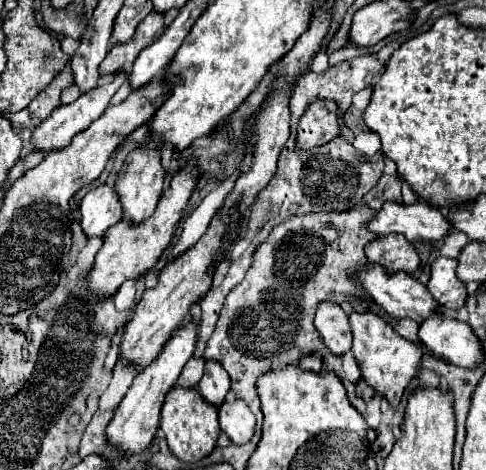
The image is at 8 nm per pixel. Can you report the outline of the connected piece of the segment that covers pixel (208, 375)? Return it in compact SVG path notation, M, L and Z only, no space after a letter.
M206 361L204 377L198 383L198 391L208 403L220 407L226 399L226 393L230 391L230 377L226 369L222 369L222 365L218 365L216 361Z

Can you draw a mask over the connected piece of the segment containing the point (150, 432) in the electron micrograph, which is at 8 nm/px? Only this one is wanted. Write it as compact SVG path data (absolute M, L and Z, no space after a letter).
M190 321L182 323L182 327L166 341L162 353L148 367L144 367L142 373L136 375L126 397L120 401L120 405L114 413L114 419L106 427L106 435L108 435L110 443L114 443L122 449L128 449L132 453L140 453L150 445L150 441L154 439L156 429L158 429L158 419L160 419L160 409L164 405L164 397L174 387L186 361L192 357L194 347L196 347L196 337L198 337L198 327Z

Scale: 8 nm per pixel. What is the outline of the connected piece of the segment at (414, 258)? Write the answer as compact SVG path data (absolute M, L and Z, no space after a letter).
M402 235L376 237L366 245L364 253L368 263L382 265L386 273L396 273L396 271L414 273L420 265L416 249Z

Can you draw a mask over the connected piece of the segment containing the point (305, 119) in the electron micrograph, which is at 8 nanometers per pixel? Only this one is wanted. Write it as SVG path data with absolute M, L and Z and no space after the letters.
M314 101L298 121L296 147L306 151L320 147L340 133L340 117L334 101Z

